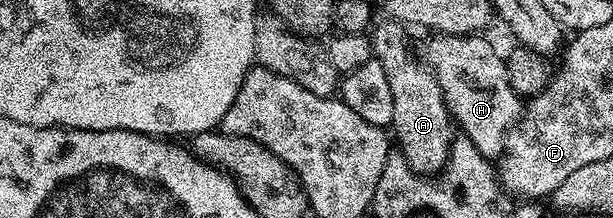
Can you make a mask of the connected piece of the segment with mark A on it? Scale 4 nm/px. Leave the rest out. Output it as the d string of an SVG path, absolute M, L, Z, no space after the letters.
M383 20L378 26L379 23L369 34L371 52L381 68L385 68L385 76L389 80L389 89L393 95L393 120L390 129L393 131L398 153L402 154L413 172L434 176L442 170L447 157L451 155L453 141L451 113L447 111L441 86L437 84L430 66L420 61L417 54L415 59L415 54L407 43L407 34L403 31L406 30L404 23Z

